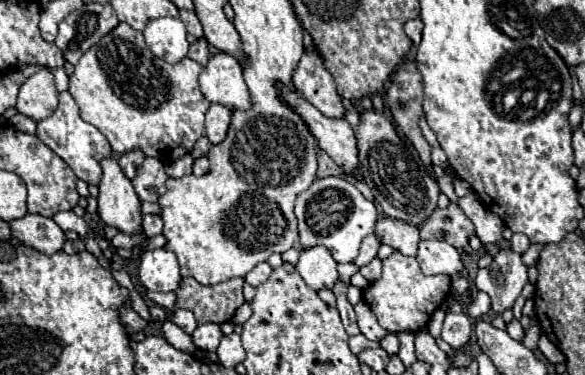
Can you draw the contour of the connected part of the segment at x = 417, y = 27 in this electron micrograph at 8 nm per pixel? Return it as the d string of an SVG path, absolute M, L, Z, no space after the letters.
M415 18L415 20L409 20L405 24L405 34L413 40L415 46L419 46L421 42L421 32L423 32L423 24L421 24L421 18Z

